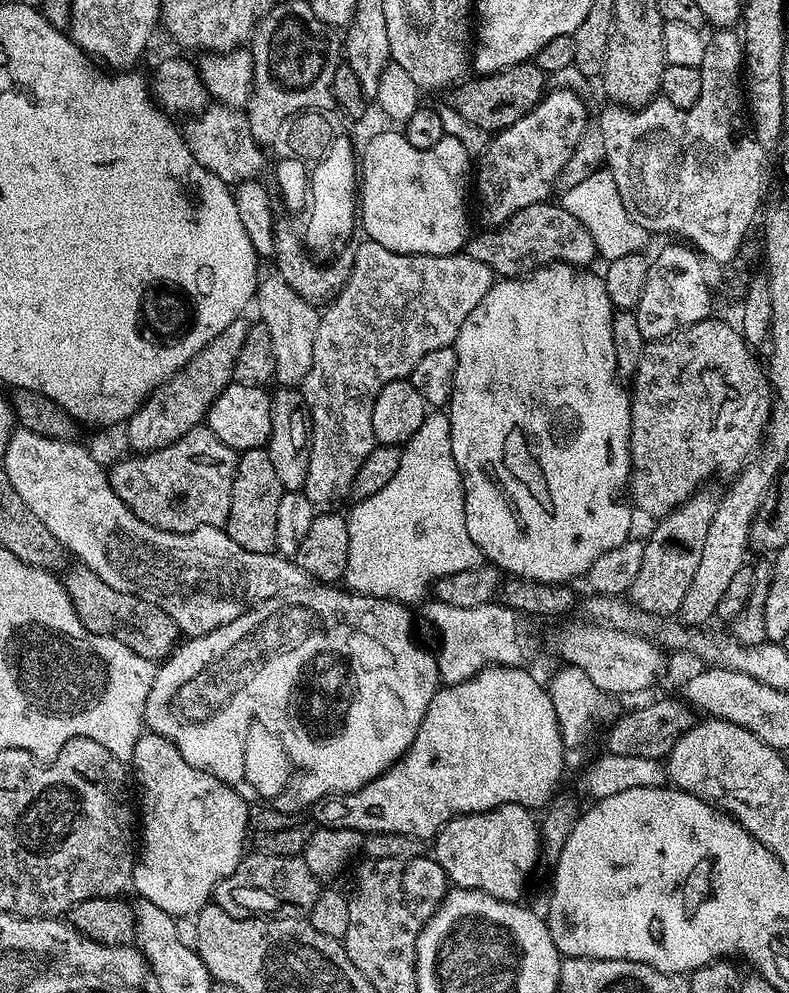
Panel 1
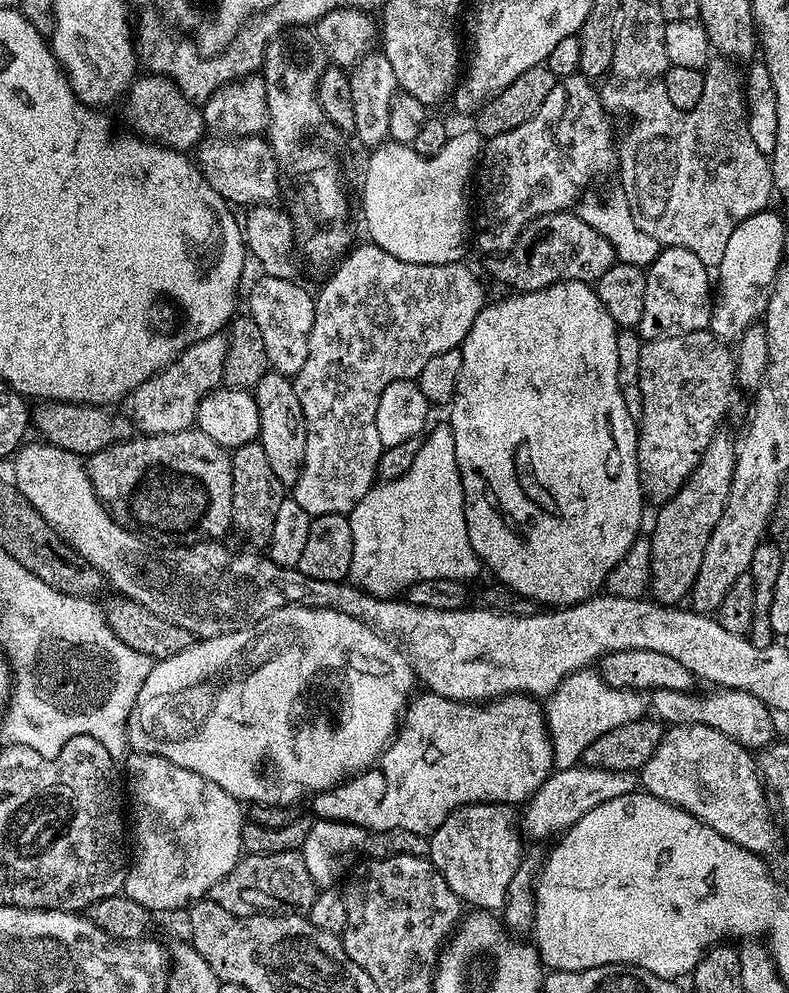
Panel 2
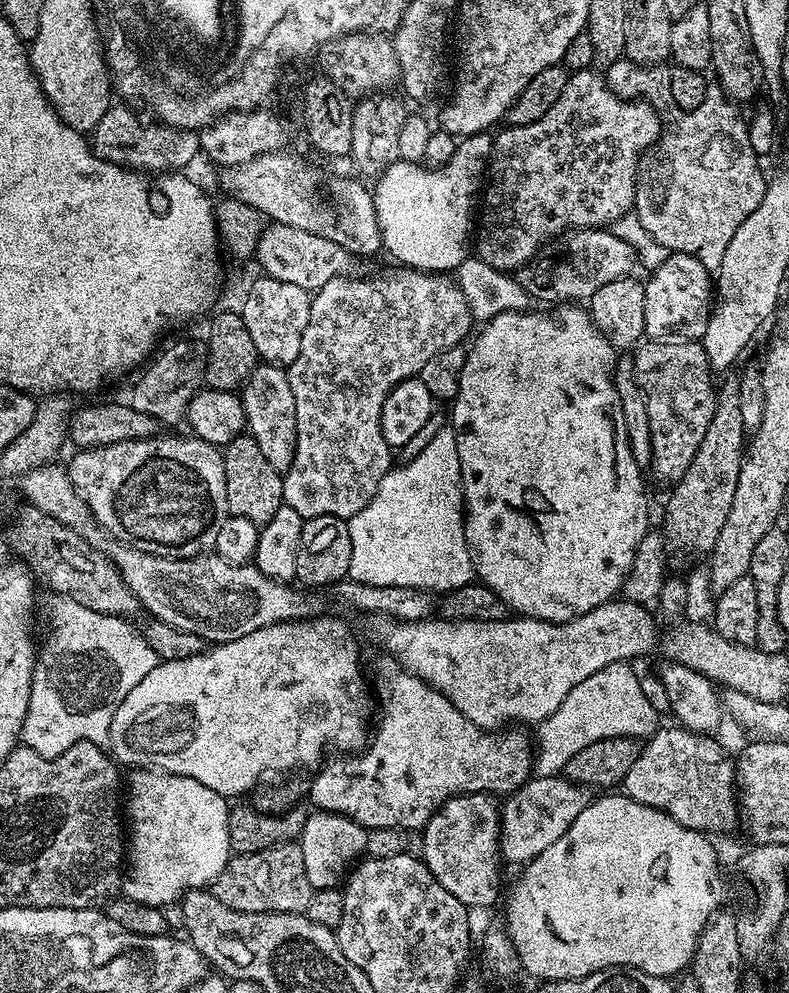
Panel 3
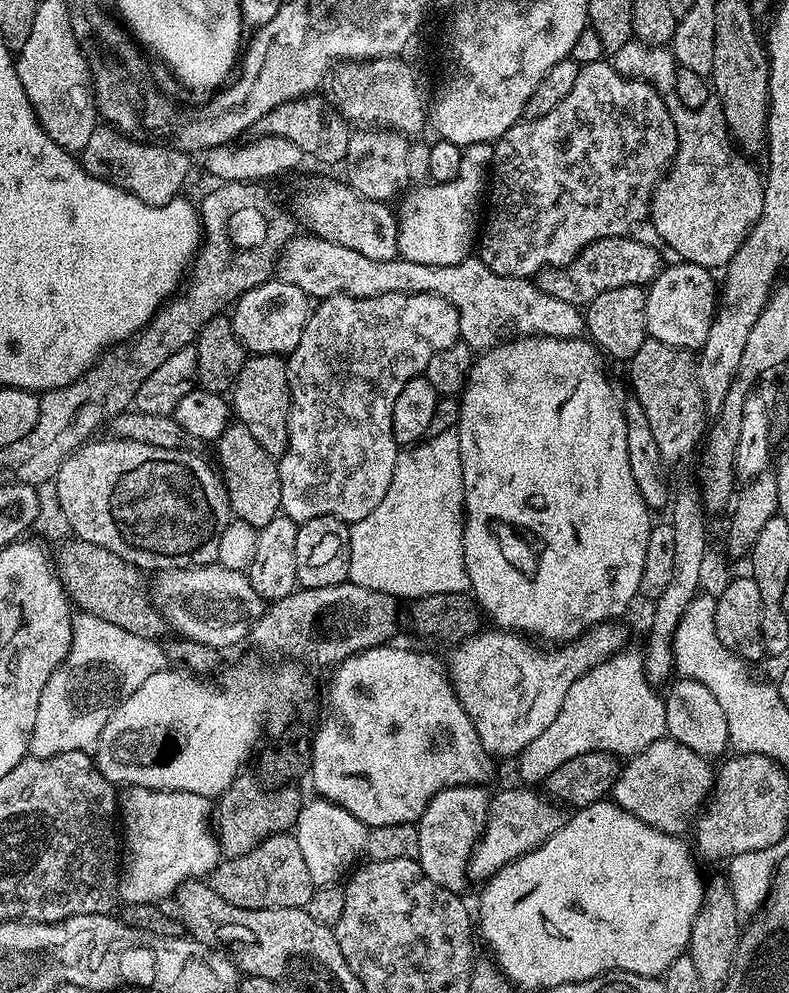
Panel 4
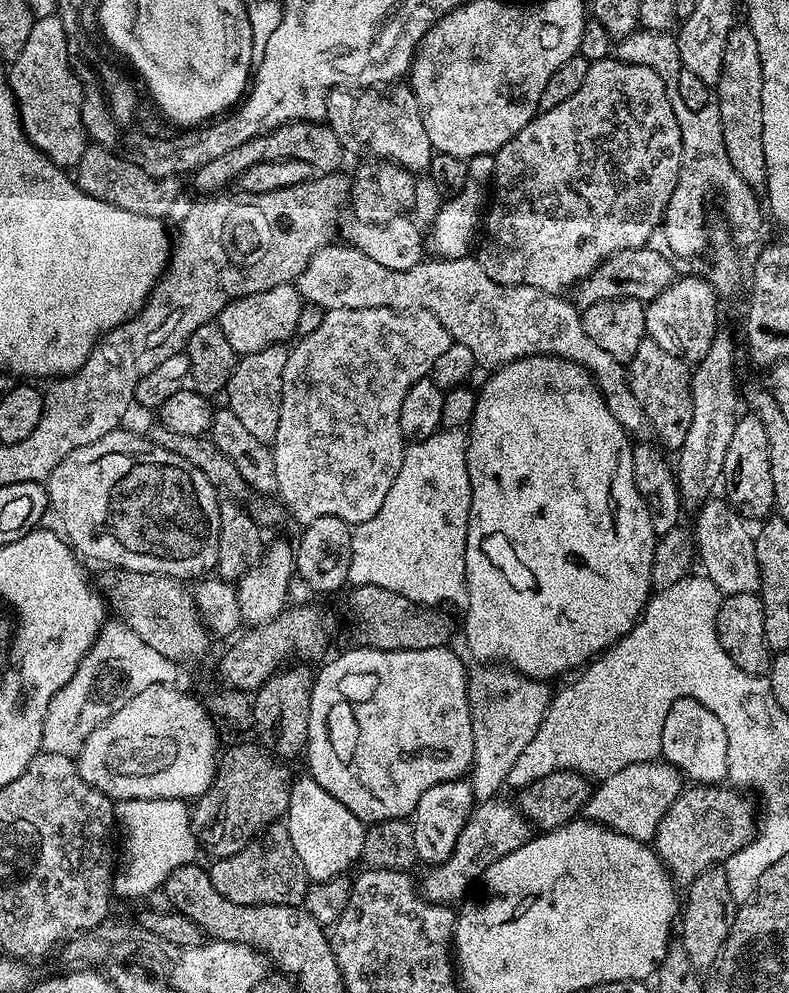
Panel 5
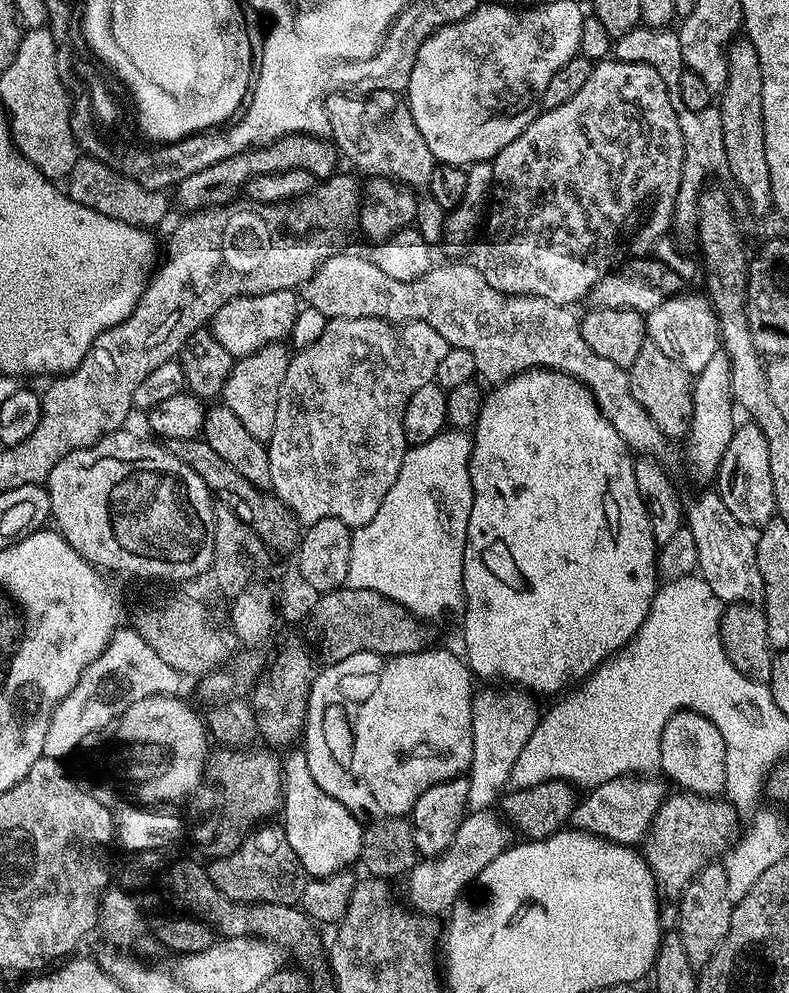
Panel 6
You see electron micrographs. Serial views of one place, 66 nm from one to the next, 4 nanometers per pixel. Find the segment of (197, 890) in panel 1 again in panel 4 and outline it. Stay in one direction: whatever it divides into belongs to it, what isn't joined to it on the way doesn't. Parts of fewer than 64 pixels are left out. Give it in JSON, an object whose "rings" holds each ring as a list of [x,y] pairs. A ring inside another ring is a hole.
{"rings":[[[139,786],[121,791],[118,816],[122,821],[123,843],[128,843],[128,861],[123,861],[120,872],[119,899],[125,905],[156,904],[173,895],[182,882],[215,873],[222,853],[210,823],[213,812],[207,796]]]}

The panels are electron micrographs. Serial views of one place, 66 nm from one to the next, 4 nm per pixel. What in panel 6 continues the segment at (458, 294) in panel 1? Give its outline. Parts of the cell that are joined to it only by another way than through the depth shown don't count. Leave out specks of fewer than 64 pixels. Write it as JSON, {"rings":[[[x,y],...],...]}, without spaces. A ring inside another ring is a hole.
{"rings":[[[338,318],[329,320],[322,334],[318,334],[318,338],[314,338],[312,344],[307,344],[304,348],[291,353],[286,366],[286,378],[282,378],[280,383],[278,414],[274,414],[274,434],[270,434],[266,447],[270,458],[271,491],[296,515],[301,525],[307,526],[314,522],[322,522],[322,518],[338,518],[343,524],[355,530],[361,528],[366,522],[370,522],[374,514],[378,514],[378,506],[382,506],[382,498],[386,498],[386,490],[394,486],[394,478],[398,478],[398,470],[404,461],[404,453],[410,447],[404,436],[403,426],[407,403],[422,386],[435,381],[438,362],[446,358],[449,347],[446,338],[442,338],[438,330],[434,330],[432,326],[424,324],[421,320],[414,320],[403,326],[393,326],[385,320],[374,318],[354,318],[353,320]]]}

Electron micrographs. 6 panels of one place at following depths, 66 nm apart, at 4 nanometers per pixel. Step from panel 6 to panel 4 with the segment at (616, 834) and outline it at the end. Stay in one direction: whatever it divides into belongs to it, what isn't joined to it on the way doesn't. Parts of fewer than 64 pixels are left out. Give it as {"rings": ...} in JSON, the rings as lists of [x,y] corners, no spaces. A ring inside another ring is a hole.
{"rings":[[[671,738],[658,739],[621,767],[610,793],[611,799],[619,808],[634,814],[634,818],[646,822],[652,828],[673,834],[683,833],[683,828],[687,824],[689,827],[693,817],[703,809],[714,787],[714,768],[708,764],[711,764],[709,757],[694,754],[694,750],[682,746],[678,741]]]}

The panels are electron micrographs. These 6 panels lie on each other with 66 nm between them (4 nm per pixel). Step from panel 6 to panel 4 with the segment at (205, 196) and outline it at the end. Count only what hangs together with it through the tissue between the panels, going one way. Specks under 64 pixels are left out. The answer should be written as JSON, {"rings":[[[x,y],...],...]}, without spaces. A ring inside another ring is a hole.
{"rings":[[[311,94],[299,100],[286,101],[285,104],[270,110],[259,122],[261,129],[270,136],[281,136],[284,140],[294,142],[304,151],[305,157],[317,160],[320,164],[336,164],[347,161],[348,142],[350,139],[349,121],[340,115],[339,111],[320,94]]]}

